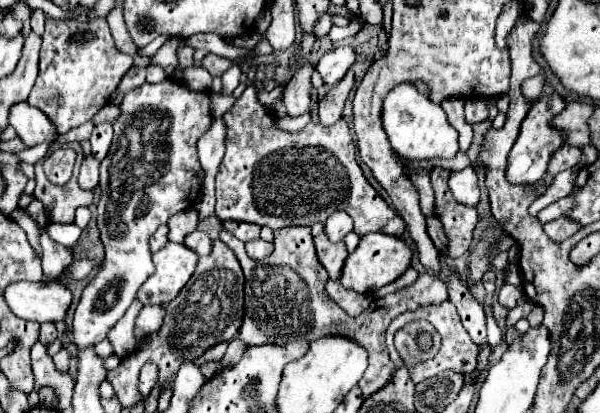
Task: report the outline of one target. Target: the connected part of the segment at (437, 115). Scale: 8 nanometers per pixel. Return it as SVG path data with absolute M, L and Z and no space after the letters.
M399 83L385 95L381 121L391 147L399 153L399 157L405 157L409 161L453 159L459 151L458 133L449 125L441 105L435 105L429 97L419 93L411 83Z

